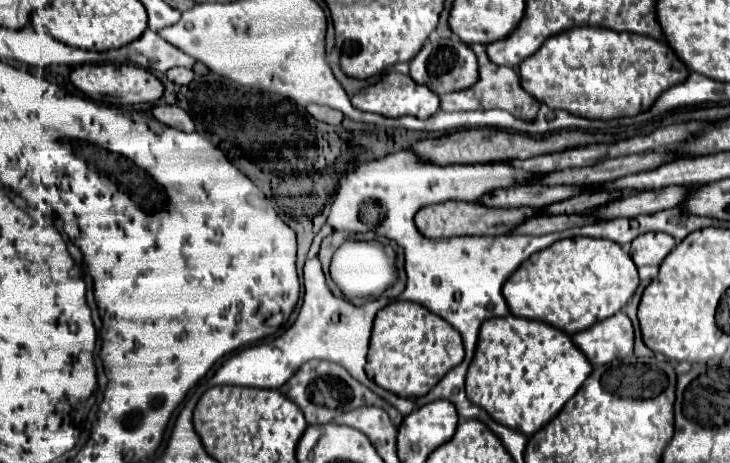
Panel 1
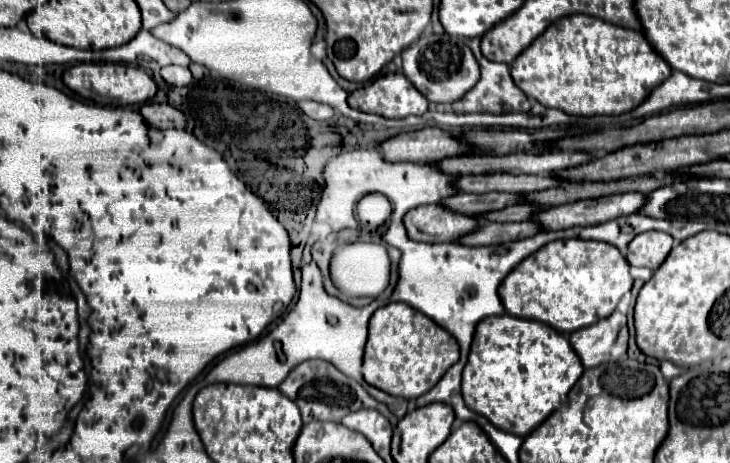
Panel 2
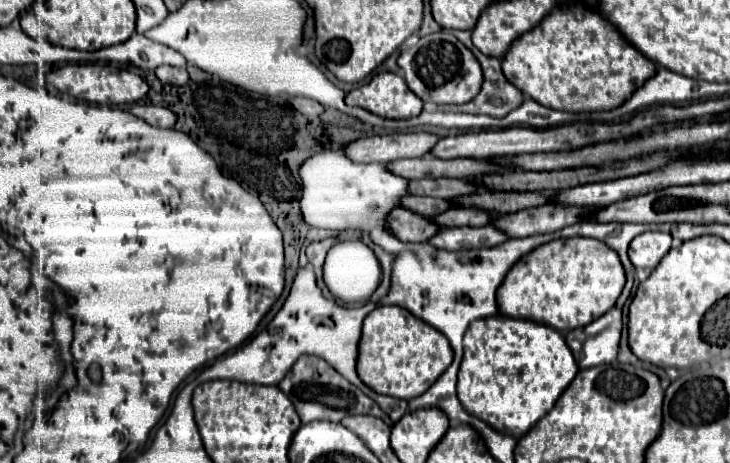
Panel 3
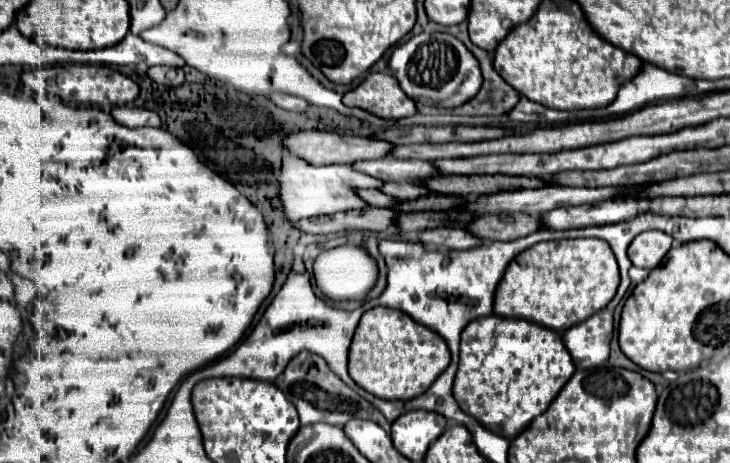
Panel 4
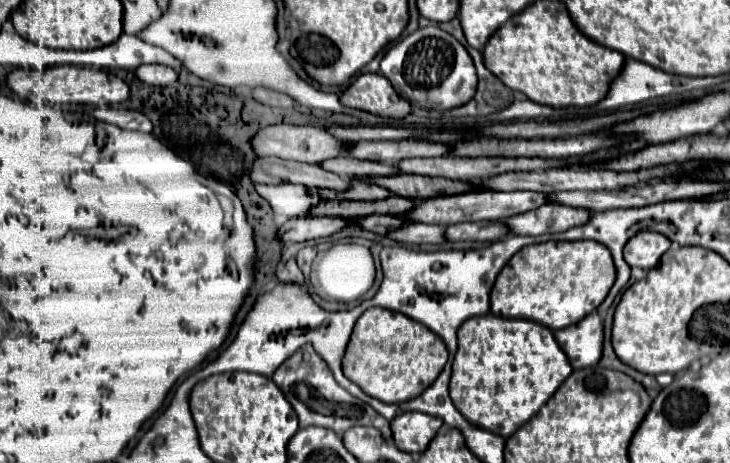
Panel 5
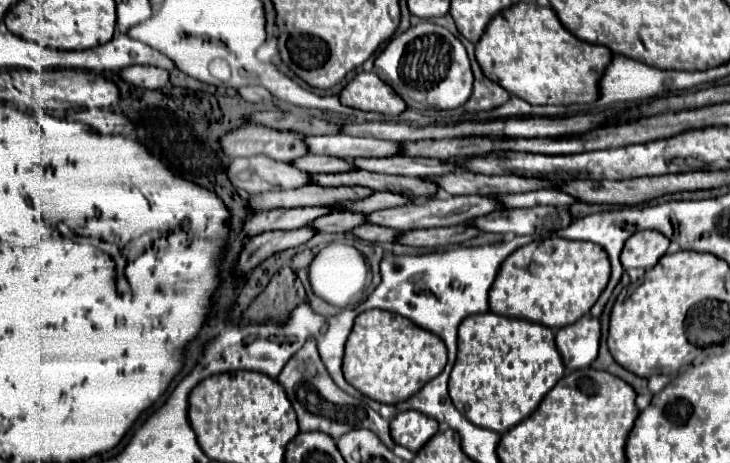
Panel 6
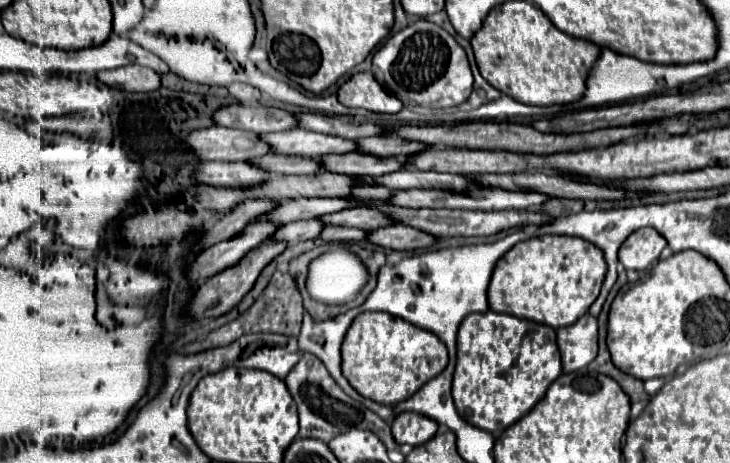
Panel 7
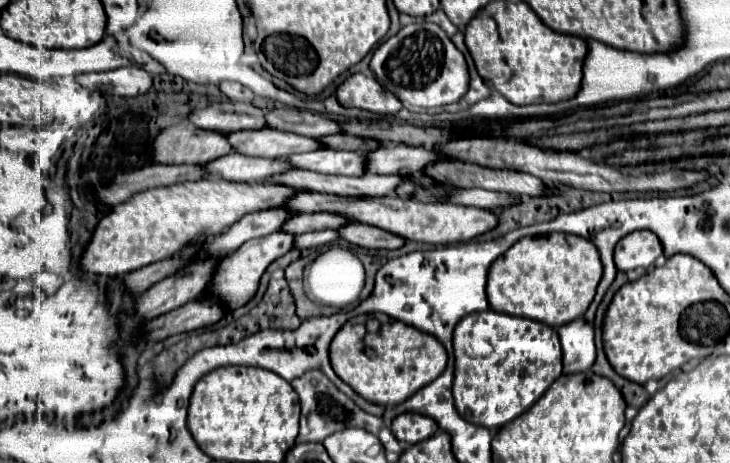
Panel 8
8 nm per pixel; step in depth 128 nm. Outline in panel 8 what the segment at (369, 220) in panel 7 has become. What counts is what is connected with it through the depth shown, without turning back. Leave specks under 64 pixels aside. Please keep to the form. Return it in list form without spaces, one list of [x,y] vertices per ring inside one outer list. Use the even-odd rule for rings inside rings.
[[[312,212],[312,214],[298,214],[290,218],[282,230],[292,232],[292,234],[304,234],[304,232],[314,232],[314,230],[328,230],[328,228],[342,228],[346,222],[352,222],[340,214],[330,214],[330,212]]]

